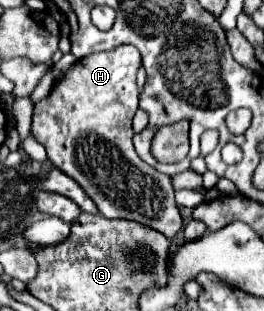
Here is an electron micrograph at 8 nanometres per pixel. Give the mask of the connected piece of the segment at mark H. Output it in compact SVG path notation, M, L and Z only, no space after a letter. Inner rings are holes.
M118 45L112 51L78 59L48 97L34 105L32 133L46 147L48 159L82 185L104 217L130 219L172 239L182 227L172 177L150 169L132 145L132 117L138 111L138 67L140 53L134 45Z

